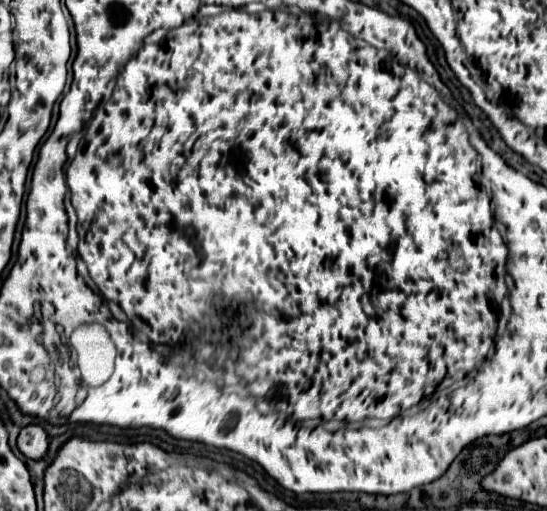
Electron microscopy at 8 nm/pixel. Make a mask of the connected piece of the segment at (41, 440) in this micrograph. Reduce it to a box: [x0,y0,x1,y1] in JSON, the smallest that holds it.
[17,424,47,460]

